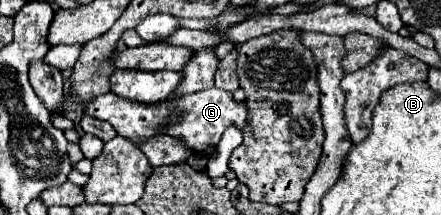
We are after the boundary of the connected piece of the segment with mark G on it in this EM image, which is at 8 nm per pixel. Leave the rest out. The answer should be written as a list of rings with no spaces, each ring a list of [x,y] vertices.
[[[208,88],[200,90],[198,94],[186,94],[174,100],[164,100],[154,106],[138,104],[136,100],[126,100],[114,94],[104,94],[94,98],[90,104],[84,104],[84,114],[110,122],[120,136],[128,138],[136,146],[158,134],[168,134],[172,138],[182,140],[186,148],[190,148],[200,156],[210,156],[212,152],[216,152],[216,146],[228,126],[236,126],[242,130],[248,122],[246,102],[236,102],[232,92],[218,88]]]

